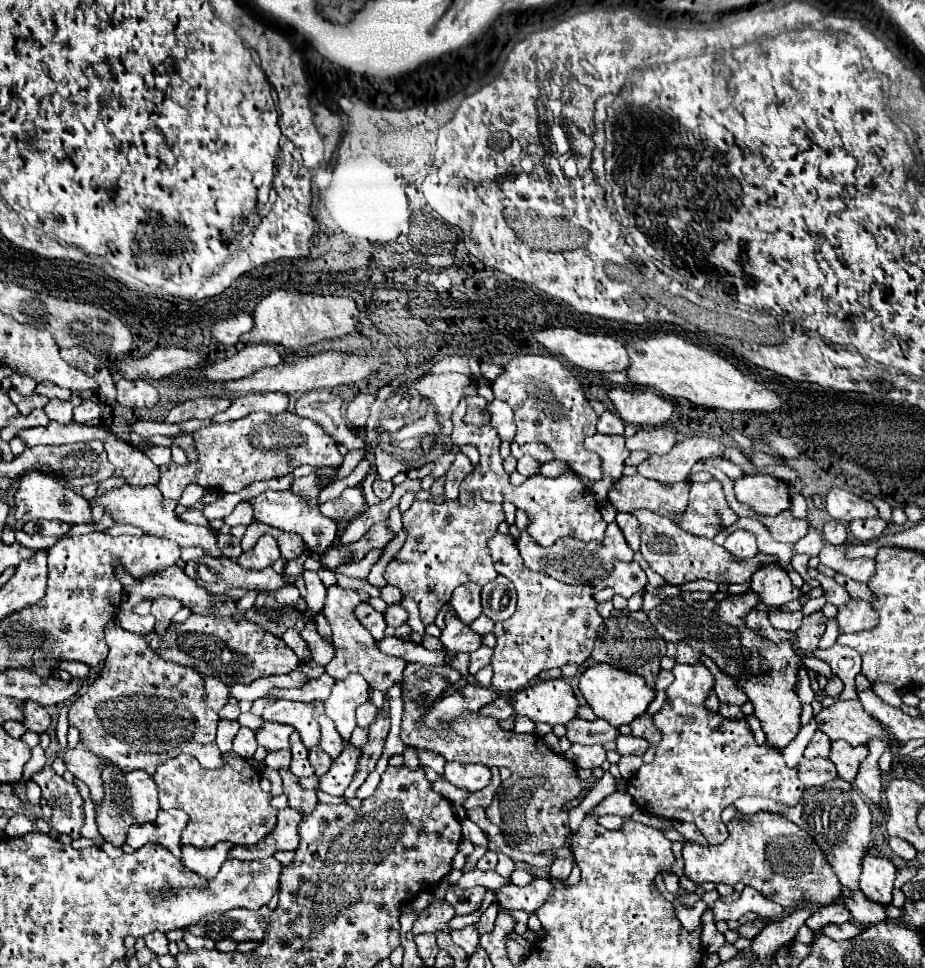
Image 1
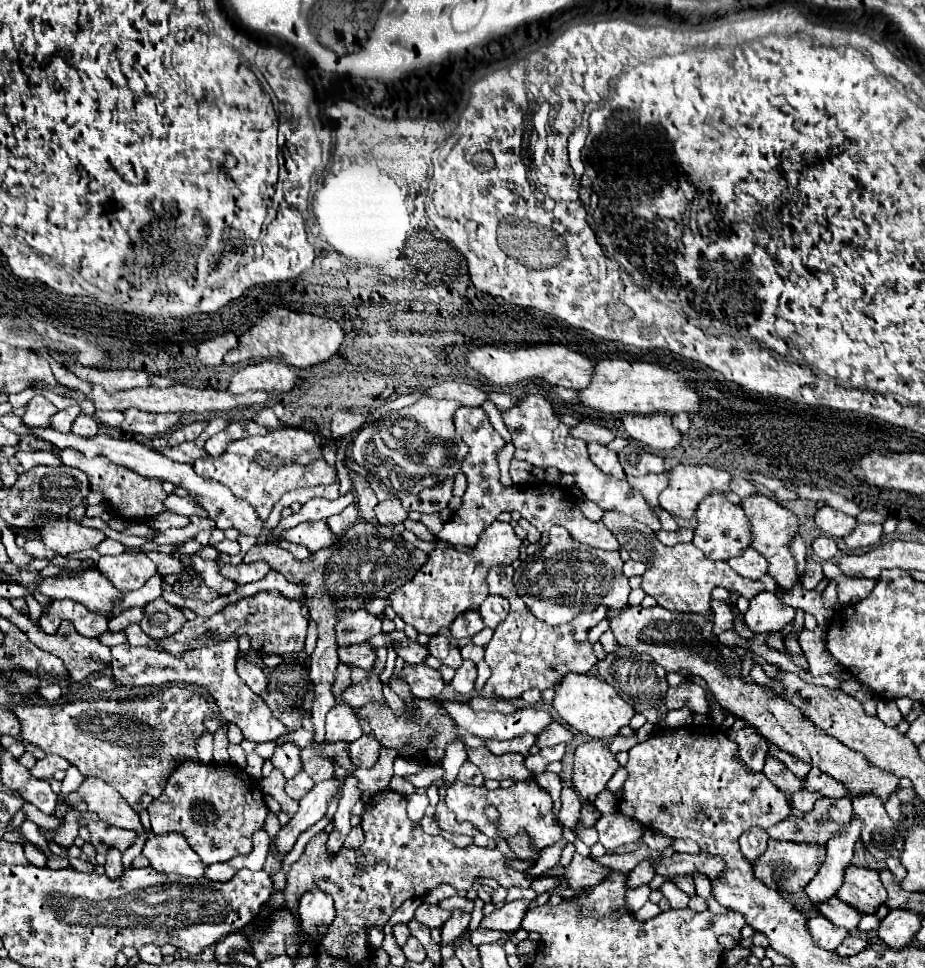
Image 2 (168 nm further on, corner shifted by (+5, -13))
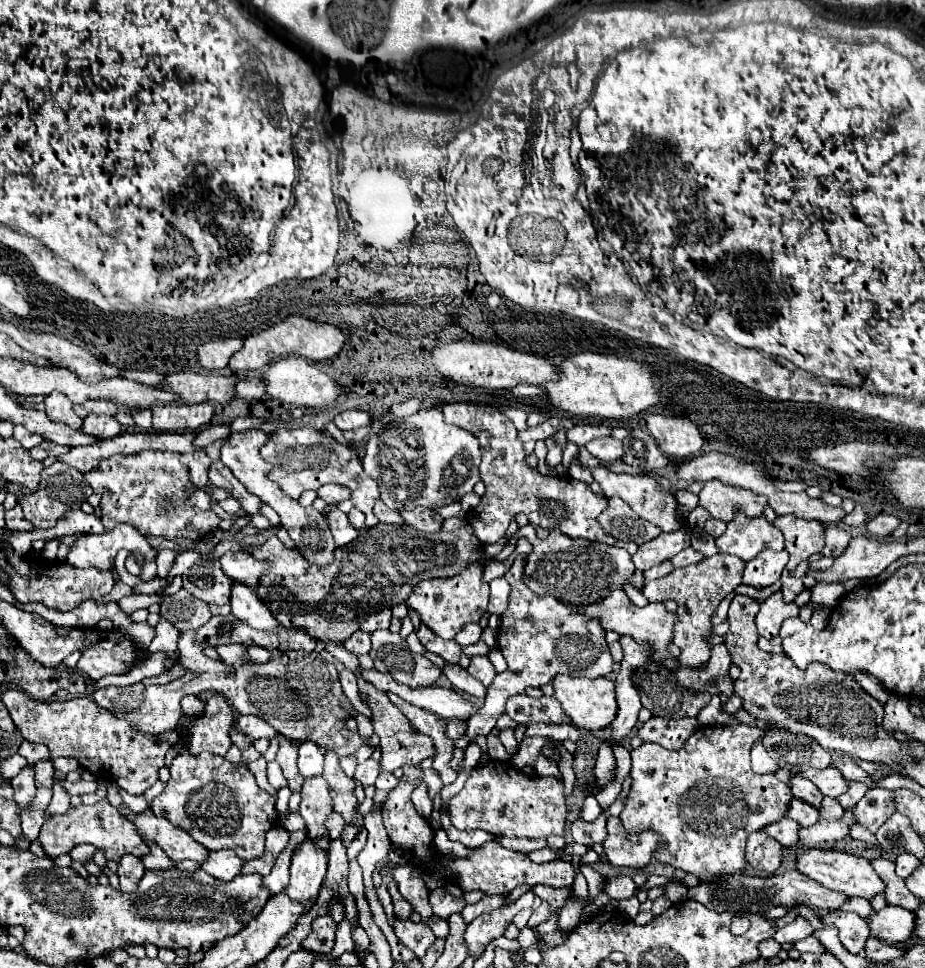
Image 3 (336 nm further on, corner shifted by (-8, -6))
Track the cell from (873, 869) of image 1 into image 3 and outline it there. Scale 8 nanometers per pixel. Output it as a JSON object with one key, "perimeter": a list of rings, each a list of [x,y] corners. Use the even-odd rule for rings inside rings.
{"perimeter":[[[801,851],[797,855],[797,871],[805,873],[807,877],[819,881],[823,887],[841,891],[849,897],[865,897],[873,899],[879,893],[885,893],[887,885],[881,881],[881,877],[875,873],[871,861],[863,857],[853,857],[849,853],[839,853],[839,851]]]}

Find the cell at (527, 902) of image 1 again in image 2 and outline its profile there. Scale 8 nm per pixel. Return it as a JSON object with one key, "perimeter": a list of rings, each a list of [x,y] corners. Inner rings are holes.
{"perimeter":[[[516,900],[510,904],[504,904],[502,908],[496,908],[492,914],[484,916],[480,922],[480,928],[488,930],[502,930],[502,932],[514,932],[520,928],[522,916],[526,914],[528,900]]]}

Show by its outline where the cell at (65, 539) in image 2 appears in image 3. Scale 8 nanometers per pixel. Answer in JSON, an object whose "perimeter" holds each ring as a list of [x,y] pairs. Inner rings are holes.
{"perimeter":[[[119,523],[115,525],[115,529],[105,531],[105,533],[81,533],[73,539],[73,543],[69,545],[69,553],[67,553],[67,563],[73,567],[101,567],[101,569],[109,569],[117,551],[119,549],[127,549],[127,551],[139,551],[147,557],[147,565],[143,567],[143,573],[139,575],[143,581],[151,581],[157,575],[157,567],[155,567],[155,555],[157,551],[151,549],[151,545],[143,539],[143,535],[129,523]]]}

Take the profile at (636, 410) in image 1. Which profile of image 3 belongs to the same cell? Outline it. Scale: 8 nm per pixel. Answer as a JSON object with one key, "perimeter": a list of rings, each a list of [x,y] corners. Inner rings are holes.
{"perimeter":[[[651,413],[645,415],[645,421],[649,433],[655,437],[659,449],[665,455],[677,455],[677,457],[693,455],[703,445],[703,435],[689,419]]]}

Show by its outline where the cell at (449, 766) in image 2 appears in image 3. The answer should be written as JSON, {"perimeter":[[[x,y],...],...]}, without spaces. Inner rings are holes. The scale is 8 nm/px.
{"perimeter":[[[517,555],[505,579],[511,585],[511,599],[507,611],[501,615],[501,625],[497,631],[499,649],[507,661],[507,669],[497,673],[493,683],[487,687],[487,697],[481,707],[481,715],[467,721],[465,739],[473,743],[479,735],[487,737],[495,727],[495,719],[505,713],[505,701],[511,695],[525,693],[527,687],[543,687],[551,683],[557,675],[573,677],[607,677],[613,671],[613,659],[605,643],[605,631],[597,617],[587,617],[585,613],[571,611],[567,605],[553,597],[537,597],[523,583],[523,569],[527,557]]]}

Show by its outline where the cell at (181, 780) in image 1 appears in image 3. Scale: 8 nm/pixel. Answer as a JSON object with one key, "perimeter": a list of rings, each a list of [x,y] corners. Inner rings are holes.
{"perimeter":[[[207,751],[201,755],[181,753],[171,761],[171,779],[153,799],[151,809],[187,831],[203,847],[211,851],[233,849],[243,861],[263,853],[265,833],[277,821],[275,797],[257,785],[253,773],[245,765],[229,763]]]}

